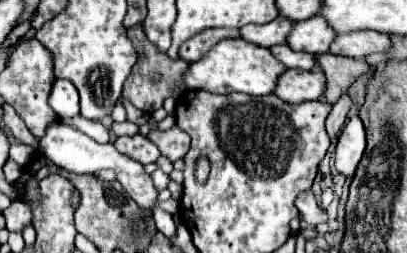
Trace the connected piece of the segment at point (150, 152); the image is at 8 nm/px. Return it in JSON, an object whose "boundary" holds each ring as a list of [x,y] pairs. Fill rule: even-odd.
{"boundary":[[[132,135],[132,137],[118,137],[114,147],[128,155],[130,159],[142,163],[142,165],[148,165],[148,163],[154,163],[158,157],[160,157],[160,151],[156,145],[152,145],[152,141],[148,141],[144,135]]]}

